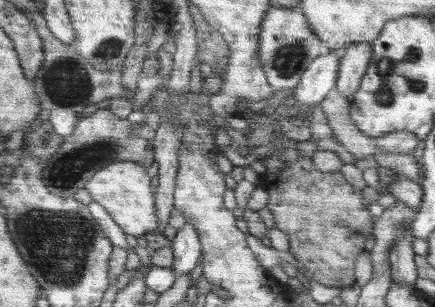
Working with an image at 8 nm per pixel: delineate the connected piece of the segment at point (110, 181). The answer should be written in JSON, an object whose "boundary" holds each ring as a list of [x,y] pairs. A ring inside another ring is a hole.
{"boundary":[[[127,160],[113,162],[99,170],[86,184],[86,189],[94,201],[109,210],[127,234],[139,237],[159,230],[158,190],[153,189],[153,177],[149,176],[147,167]]]}

